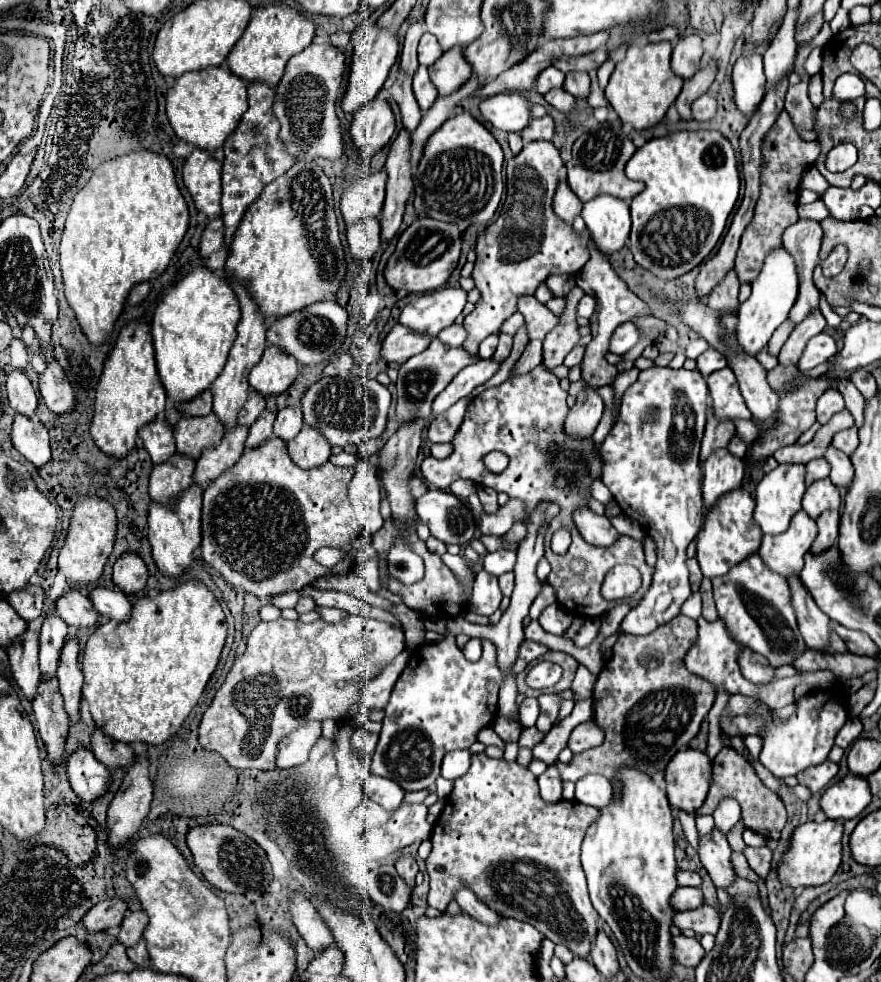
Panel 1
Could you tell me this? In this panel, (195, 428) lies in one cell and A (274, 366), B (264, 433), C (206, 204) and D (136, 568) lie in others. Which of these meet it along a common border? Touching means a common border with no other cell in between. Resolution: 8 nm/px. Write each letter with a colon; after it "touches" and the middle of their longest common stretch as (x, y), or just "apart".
A: apart
B: apart
C: apart
D: apart

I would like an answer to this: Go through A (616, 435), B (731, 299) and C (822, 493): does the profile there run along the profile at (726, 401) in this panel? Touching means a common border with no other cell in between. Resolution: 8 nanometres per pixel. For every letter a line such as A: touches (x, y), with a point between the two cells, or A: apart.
A: touches (708, 392)
B: apart
C: apart

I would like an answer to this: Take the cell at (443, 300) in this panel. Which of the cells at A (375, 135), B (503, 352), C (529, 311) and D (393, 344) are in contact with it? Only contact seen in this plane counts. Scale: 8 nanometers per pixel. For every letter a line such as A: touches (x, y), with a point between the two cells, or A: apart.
A: apart
B: apart
C: apart
D: touches (416, 330)

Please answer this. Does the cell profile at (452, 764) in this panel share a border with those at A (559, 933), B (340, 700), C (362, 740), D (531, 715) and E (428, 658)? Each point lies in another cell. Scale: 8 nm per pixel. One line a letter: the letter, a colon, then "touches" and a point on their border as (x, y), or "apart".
A: touches (467, 770)
B: apart
C: apart
D: apart
E: touches (446, 753)

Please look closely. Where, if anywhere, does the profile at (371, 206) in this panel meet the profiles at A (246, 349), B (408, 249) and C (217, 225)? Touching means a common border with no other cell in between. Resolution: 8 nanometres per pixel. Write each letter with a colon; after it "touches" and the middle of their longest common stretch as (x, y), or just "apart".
A: apart
B: apart
C: apart

